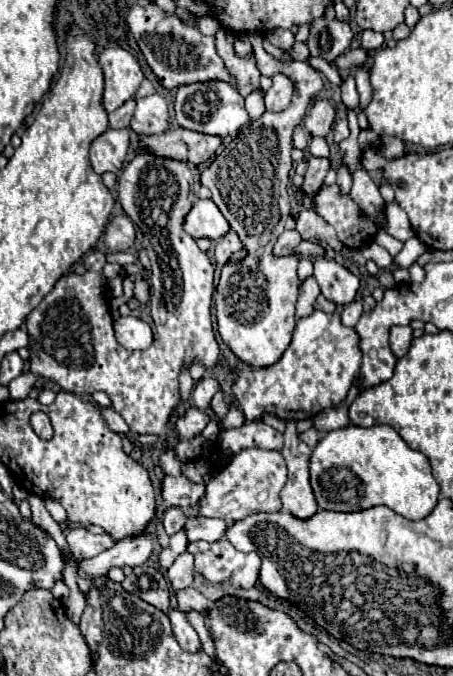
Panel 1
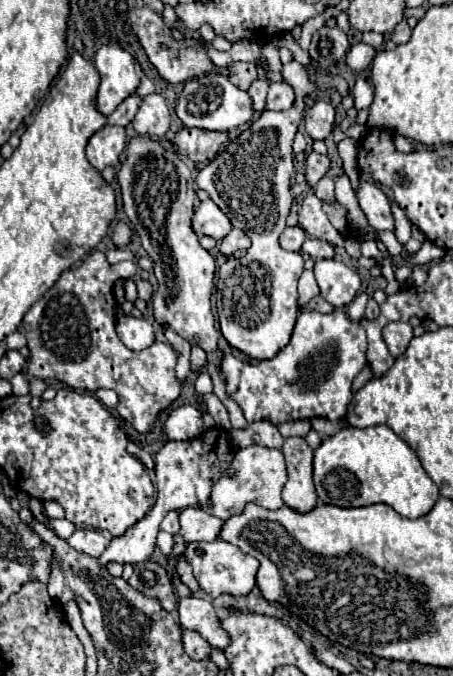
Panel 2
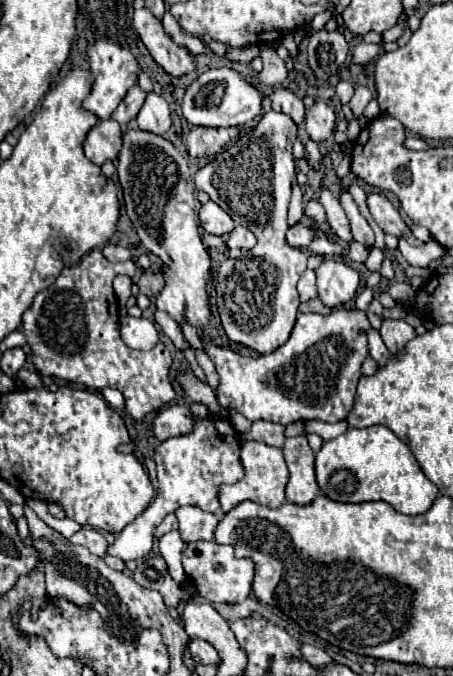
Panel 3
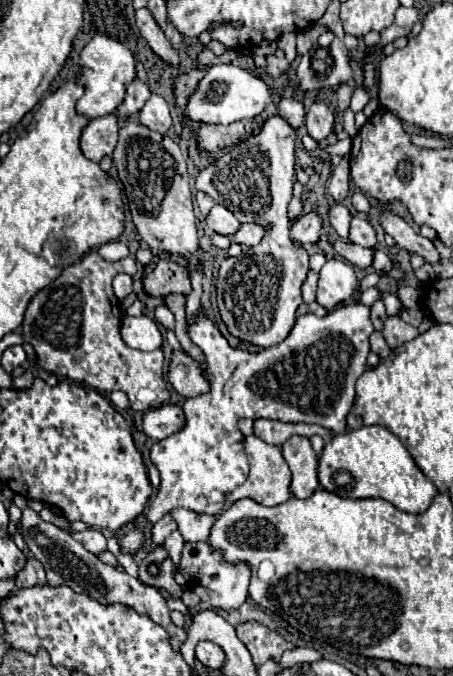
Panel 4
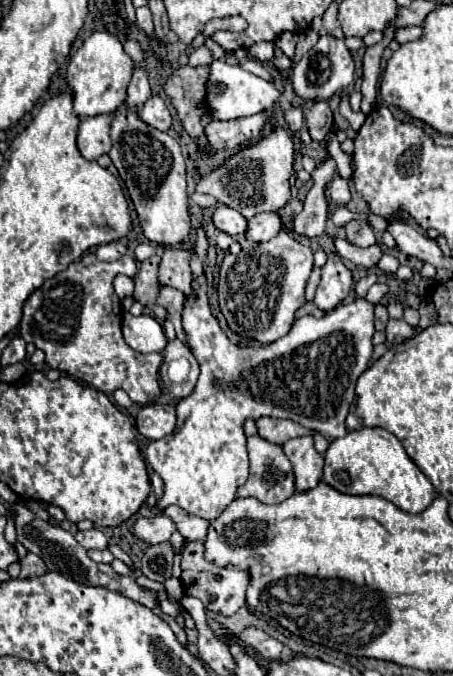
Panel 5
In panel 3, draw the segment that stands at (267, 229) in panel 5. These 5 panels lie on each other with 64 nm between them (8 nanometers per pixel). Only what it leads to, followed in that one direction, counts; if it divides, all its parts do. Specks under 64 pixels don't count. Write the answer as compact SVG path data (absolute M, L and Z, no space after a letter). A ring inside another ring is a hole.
M236 226L236 228L230 232L226 244L228 244L228 248L242 248L242 250L246 252L246 250L254 248L256 236L254 236L254 232L248 230L246 226Z

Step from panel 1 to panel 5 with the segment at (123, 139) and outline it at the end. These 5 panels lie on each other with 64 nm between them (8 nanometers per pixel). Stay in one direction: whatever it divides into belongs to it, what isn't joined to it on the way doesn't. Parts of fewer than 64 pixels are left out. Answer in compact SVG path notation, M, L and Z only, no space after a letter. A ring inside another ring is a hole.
M100 114L82 118L78 126L78 150L86 160L96 160L110 152L110 116Z

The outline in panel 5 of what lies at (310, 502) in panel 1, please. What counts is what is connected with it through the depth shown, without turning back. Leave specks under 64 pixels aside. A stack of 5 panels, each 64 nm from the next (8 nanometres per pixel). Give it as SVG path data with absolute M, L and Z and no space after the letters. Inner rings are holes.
M300 436L288 440L284 446L284 454L294 466L296 474L296 490L304 492L322 480L322 468L324 468L324 458L314 450L314 440L312 436Z

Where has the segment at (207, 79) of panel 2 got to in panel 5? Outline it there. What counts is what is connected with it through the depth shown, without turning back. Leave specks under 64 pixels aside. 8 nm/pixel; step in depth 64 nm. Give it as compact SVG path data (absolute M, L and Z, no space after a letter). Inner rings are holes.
M214 60L212 62L212 72L210 72L210 80L208 80L206 88L208 88L208 96L206 96L208 106L212 108L216 120L234 120L234 118L258 114L262 110L272 108L272 104L278 102L278 98L282 94L274 86L274 82L258 78L258 76L242 70L240 66L230 66L224 60Z

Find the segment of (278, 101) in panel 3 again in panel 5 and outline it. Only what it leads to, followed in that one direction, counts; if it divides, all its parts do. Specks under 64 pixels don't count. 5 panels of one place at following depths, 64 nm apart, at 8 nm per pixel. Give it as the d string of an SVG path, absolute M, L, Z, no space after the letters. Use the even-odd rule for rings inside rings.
M292 108L286 112L286 124L292 132L298 132L304 124L304 116L302 116L302 110L300 108Z

